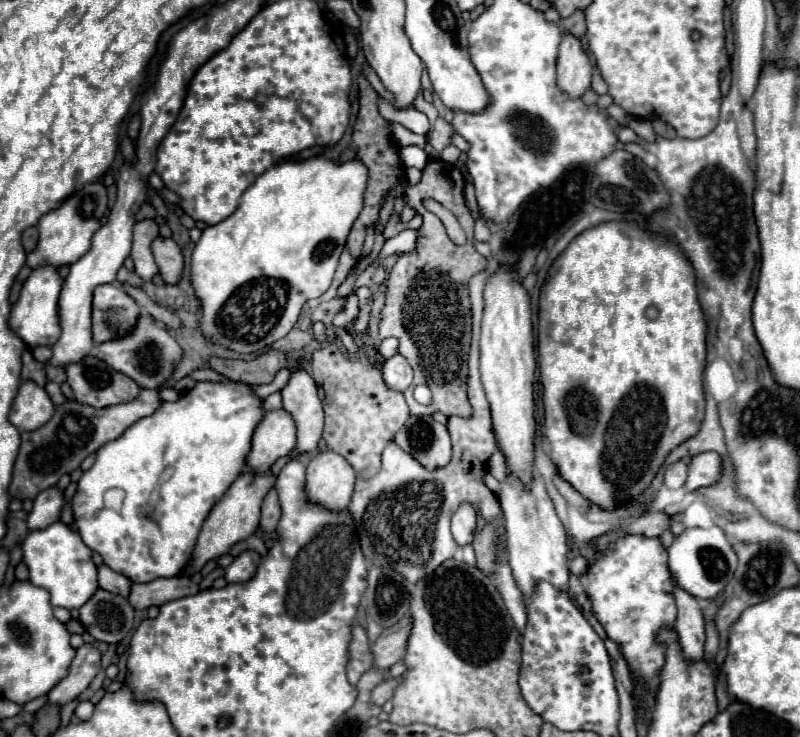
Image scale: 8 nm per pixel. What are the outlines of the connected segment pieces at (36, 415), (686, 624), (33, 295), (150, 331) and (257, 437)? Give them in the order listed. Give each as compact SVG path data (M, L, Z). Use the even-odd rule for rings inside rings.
M23 381L9 419L19 431L33 431L51 419L53 409L55 405L43 387L33 381Z
M675 585L675 601L677 601L677 641L687 663L697 663L703 659L703 645L705 645L705 619L701 605L695 597L685 593Z
M37 267L31 271L27 281L23 283L21 295L11 309L9 325L11 329L29 345L55 345L61 335L61 321L59 321L59 293L63 287L63 277L57 273L55 267Z
M139 317L137 327L131 335L127 335L125 339L101 343L97 357L101 361L105 361L109 367L113 367L115 371L121 371L121 373L129 375L139 387L159 389L171 377L173 367L181 361L181 353L183 353L181 347L177 345L177 341L169 335L169 331L165 327L159 327L151 319Z
M285 409L269 411L253 435L253 447L247 465L255 473L269 471L269 467L283 455L289 455L297 443L297 429L293 417Z

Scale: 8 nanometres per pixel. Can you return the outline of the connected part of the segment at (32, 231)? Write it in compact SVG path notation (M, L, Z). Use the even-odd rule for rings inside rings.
M29 227L25 233L23 233L23 247L25 251L33 251L33 247L37 247L37 239L39 239L39 233L37 233L37 227Z

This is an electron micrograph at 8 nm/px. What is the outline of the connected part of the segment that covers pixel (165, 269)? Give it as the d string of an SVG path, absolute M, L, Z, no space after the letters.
M155 237L151 243L157 267L159 267L159 275L163 277L165 283L177 283L181 269L183 269L183 255L181 249L177 247L177 243L169 237Z

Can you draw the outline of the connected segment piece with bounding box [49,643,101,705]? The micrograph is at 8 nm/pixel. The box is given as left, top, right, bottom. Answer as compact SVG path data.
M91 643L81 645L69 667L69 675L51 689L49 703L65 705L67 701L75 699L81 691L87 689L87 685L93 681L99 669L101 669L101 651Z

